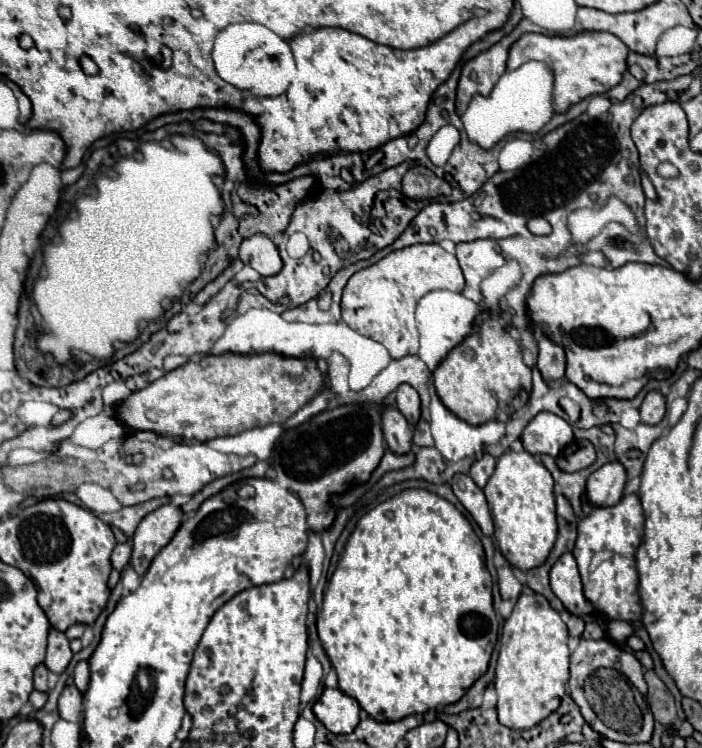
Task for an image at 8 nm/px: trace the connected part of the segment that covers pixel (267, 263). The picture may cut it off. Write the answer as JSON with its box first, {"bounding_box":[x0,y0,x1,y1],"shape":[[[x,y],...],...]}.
{"bounding_box":[238,234,282,276],"shape":[[[254,234],[242,240],[238,258],[244,264],[250,264],[254,270],[258,270],[262,276],[278,274],[282,268],[282,258],[278,254],[276,244],[264,234]]]}

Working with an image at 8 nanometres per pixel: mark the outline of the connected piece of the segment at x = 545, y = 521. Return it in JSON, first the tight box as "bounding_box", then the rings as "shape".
{"bounding_box":[484,450,556,570],"shape":[[[506,450],[498,462],[496,470],[484,486],[484,494],[494,518],[494,540],[502,556],[520,570],[530,570],[540,566],[554,542],[556,542],[556,506],[554,506],[554,478],[526,450],[514,452]]]}

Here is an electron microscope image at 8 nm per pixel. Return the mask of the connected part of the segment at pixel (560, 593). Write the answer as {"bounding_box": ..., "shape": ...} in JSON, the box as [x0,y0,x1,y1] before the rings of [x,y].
{"bounding_box":[550,552,592,622],"shape":[[[570,552],[562,554],[556,564],[550,570],[550,588],[552,592],[568,606],[570,614],[576,614],[584,618],[586,622],[592,620],[592,604],[584,598],[580,572],[576,566],[576,560]]]}

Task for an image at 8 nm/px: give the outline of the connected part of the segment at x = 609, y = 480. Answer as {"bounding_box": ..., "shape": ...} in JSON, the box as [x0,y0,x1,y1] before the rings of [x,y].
{"bounding_box":[588,462,626,506],"shape":[[[608,462],[588,476],[588,498],[592,506],[614,506],[626,484],[626,468],[620,462]]]}

